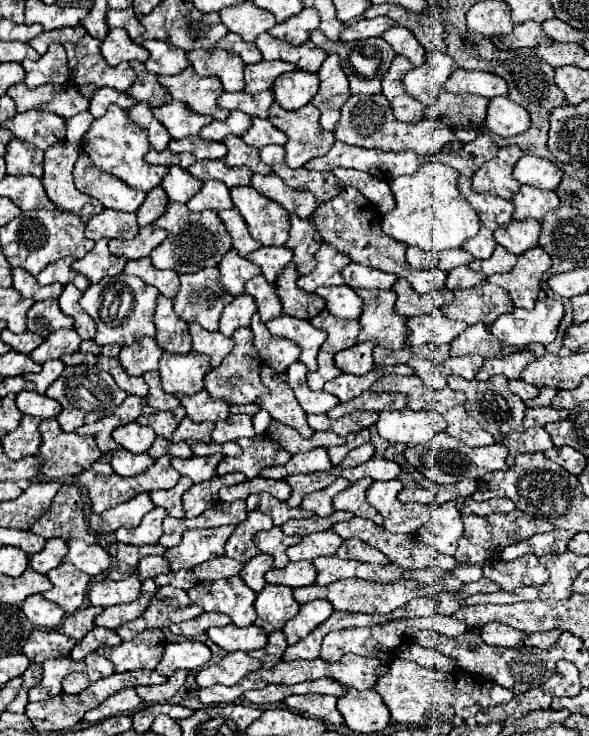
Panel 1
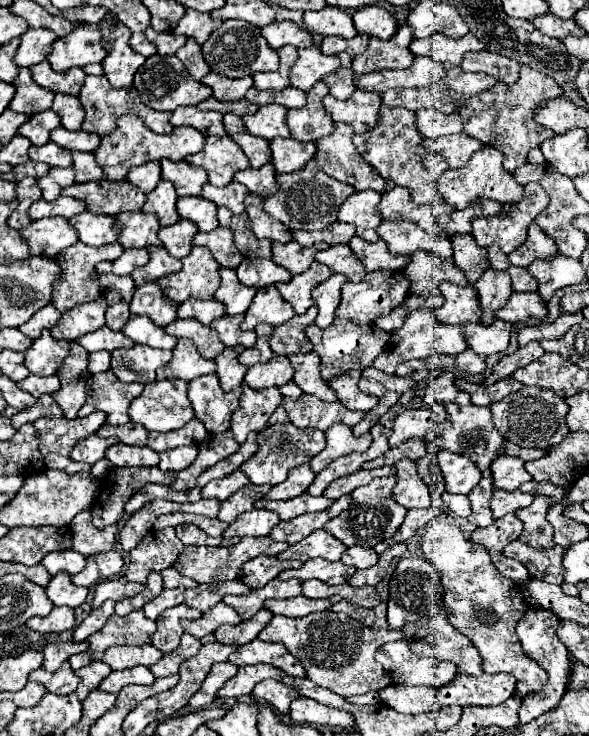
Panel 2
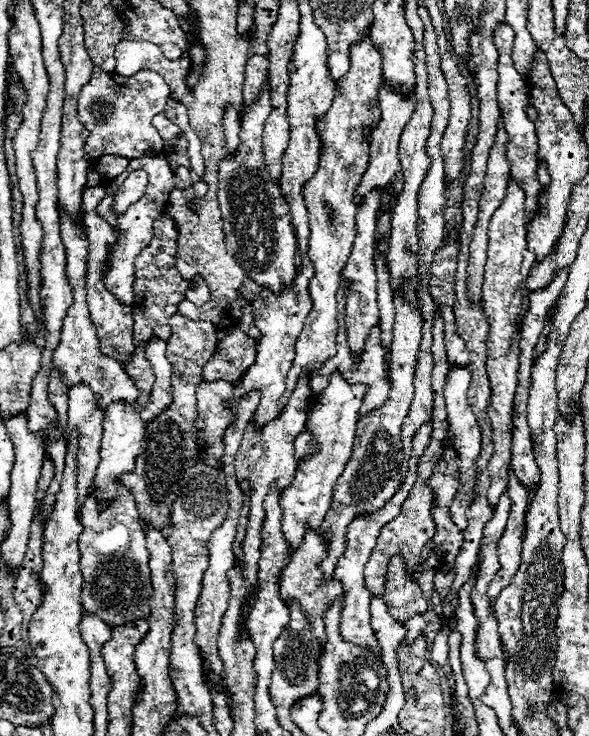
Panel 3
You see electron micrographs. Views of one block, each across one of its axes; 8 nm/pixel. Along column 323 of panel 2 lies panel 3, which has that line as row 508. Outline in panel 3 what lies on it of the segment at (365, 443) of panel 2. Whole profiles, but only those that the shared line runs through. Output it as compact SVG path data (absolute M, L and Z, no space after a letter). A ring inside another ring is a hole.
M450 366L450 372L448 372L448 382L446 382L446 412L448 412L448 436L454 436L454 446L458 450L458 456L460 456L460 476L462 476L462 486L460 486L460 492L456 494L454 502L452 502L452 508L450 508L450 516L454 520L454 524L460 528L460 530L466 530L466 510L468 506L464 506L464 502L470 498L470 490L474 488L474 476L476 476L476 458L480 456L480 442L482 442L482 434L480 434L480 426L476 422L476 416L474 412L470 410L468 402L466 402L466 396L468 396L468 386L470 386L470 370L468 366L464 368L458 368L458 366Z

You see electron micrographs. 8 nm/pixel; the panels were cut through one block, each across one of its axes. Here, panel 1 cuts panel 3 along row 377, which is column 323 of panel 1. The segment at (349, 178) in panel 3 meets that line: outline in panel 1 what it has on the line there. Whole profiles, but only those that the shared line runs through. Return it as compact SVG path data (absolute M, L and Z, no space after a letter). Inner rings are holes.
M330 286L330 288L318 288L318 296L326 300L326 310L332 312L336 318L358 318L362 312L362 298L346 286Z

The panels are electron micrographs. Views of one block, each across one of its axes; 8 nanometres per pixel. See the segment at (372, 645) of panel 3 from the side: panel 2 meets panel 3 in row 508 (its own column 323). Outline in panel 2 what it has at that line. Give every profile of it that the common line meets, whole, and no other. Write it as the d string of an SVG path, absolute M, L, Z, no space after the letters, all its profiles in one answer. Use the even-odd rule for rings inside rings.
M316 352L294 354L290 358L294 366L294 382L312 396L318 396L324 402L336 400L336 392L320 376L320 356Z

